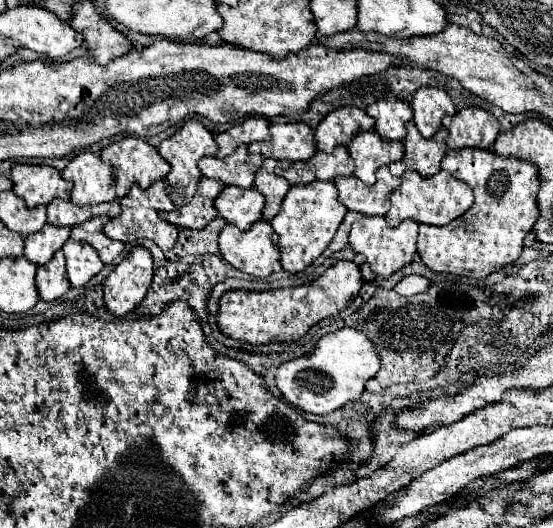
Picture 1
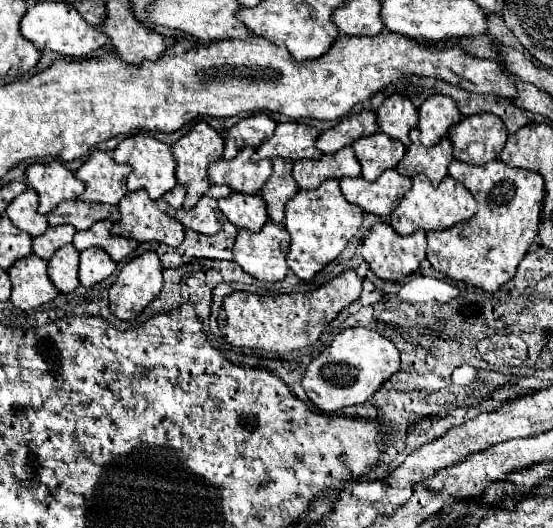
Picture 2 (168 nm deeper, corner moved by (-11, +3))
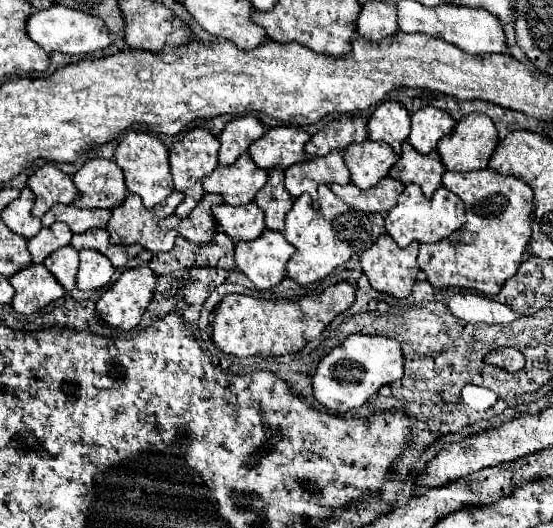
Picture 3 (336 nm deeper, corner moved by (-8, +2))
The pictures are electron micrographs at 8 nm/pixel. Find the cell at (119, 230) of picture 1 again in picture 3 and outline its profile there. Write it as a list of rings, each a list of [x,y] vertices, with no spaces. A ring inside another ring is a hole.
[[[129,194],[121,206],[113,208],[107,230],[113,244],[141,244],[151,252],[169,252],[177,236],[163,230],[155,222],[153,208],[147,210],[141,198],[133,194]]]

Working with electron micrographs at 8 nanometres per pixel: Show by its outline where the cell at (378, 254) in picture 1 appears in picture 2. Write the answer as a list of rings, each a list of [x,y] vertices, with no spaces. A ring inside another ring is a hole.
[[[376,223],[370,229],[368,237],[364,237],[362,243],[358,245],[358,253],[364,257],[364,261],[370,265],[372,273],[378,279],[400,283],[404,277],[416,273],[420,263],[424,261],[424,257],[426,257],[426,231],[416,231],[408,237],[402,237],[388,223]]]

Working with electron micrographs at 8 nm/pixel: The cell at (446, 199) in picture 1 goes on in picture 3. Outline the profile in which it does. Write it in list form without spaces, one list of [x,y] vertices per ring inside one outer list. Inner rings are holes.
[[[417,184],[405,186],[405,190],[399,196],[399,202],[393,210],[385,216],[385,230],[387,234],[401,246],[407,248],[413,240],[417,242],[437,242],[447,238],[451,232],[461,228],[465,224],[465,204],[463,200],[449,192],[445,186],[441,186],[433,198],[427,198]]]

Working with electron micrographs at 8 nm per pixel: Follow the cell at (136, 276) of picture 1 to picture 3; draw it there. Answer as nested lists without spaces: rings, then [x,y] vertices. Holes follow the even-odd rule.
[[[147,268],[125,270],[119,280],[97,300],[97,314],[109,326],[131,330],[139,324],[155,292],[157,274]]]

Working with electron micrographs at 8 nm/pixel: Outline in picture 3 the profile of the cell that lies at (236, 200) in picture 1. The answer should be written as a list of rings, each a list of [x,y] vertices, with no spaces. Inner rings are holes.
[[[249,202],[245,206],[219,204],[213,206],[213,216],[233,242],[255,240],[265,230],[265,214],[255,202]]]

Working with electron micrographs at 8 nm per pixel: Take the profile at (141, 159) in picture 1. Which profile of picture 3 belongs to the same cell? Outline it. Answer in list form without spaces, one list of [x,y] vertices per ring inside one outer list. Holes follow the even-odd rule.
[[[129,130],[125,138],[121,140],[121,144],[115,148],[113,158],[119,164],[119,168],[125,172],[125,186],[131,194],[141,196],[145,208],[153,208],[155,204],[163,202],[175,190],[167,156],[169,156],[167,146],[161,140],[139,130]]]

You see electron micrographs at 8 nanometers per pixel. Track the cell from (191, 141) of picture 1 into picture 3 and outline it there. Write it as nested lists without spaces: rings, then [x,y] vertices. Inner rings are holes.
[[[193,128],[189,130],[183,140],[175,142],[171,152],[169,152],[169,164],[171,164],[171,174],[173,174],[173,182],[175,182],[175,190],[185,194],[185,200],[177,206],[175,214],[179,218],[185,218],[191,214],[191,210],[197,206],[197,202],[203,198],[203,188],[201,188],[201,180],[205,176],[209,176],[215,166],[217,166],[217,152],[219,152],[219,140],[207,132],[205,128]]]

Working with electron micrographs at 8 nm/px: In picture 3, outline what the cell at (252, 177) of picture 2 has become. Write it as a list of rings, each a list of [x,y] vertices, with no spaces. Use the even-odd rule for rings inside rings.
[[[245,152],[231,166],[217,166],[211,176],[203,180],[205,192],[221,194],[227,204],[249,204],[257,190],[267,182],[267,170],[253,164]]]

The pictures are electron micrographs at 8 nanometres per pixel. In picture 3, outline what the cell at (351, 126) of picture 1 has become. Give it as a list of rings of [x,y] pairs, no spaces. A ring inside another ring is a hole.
[[[339,116],[311,136],[305,150],[315,156],[327,156],[331,150],[343,152],[349,144],[365,142],[367,138],[367,120],[363,116]]]

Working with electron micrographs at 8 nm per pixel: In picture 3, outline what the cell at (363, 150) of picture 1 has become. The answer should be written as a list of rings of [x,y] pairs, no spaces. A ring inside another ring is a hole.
[[[365,140],[361,144],[349,144],[343,152],[345,164],[351,172],[351,182],[361,190],[375,186],[387,176],[389,168],[397,162],[397,154],[385,142]]]

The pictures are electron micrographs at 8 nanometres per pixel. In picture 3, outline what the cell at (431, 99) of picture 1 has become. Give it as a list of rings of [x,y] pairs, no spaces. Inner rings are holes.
[[[427,106],[411,116],[411,134],[407,142],[421,154],[429,154],[437,148],[437,142],[449,134],[455,120],[441,108]]]

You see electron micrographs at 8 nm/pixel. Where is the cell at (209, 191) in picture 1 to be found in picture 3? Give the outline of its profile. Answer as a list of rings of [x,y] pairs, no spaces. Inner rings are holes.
[[[205,194],[187,218],[179,218],[179,216],[171,214],[171,216],[159,220],[159,226],[165,230],[175,228],[179,232],[179,236],[183,236],[189,242],[209,244],[215,238],[215,220],[213,220],[211,208],[221,202],[223,202],[223,198],[219,194]]]

